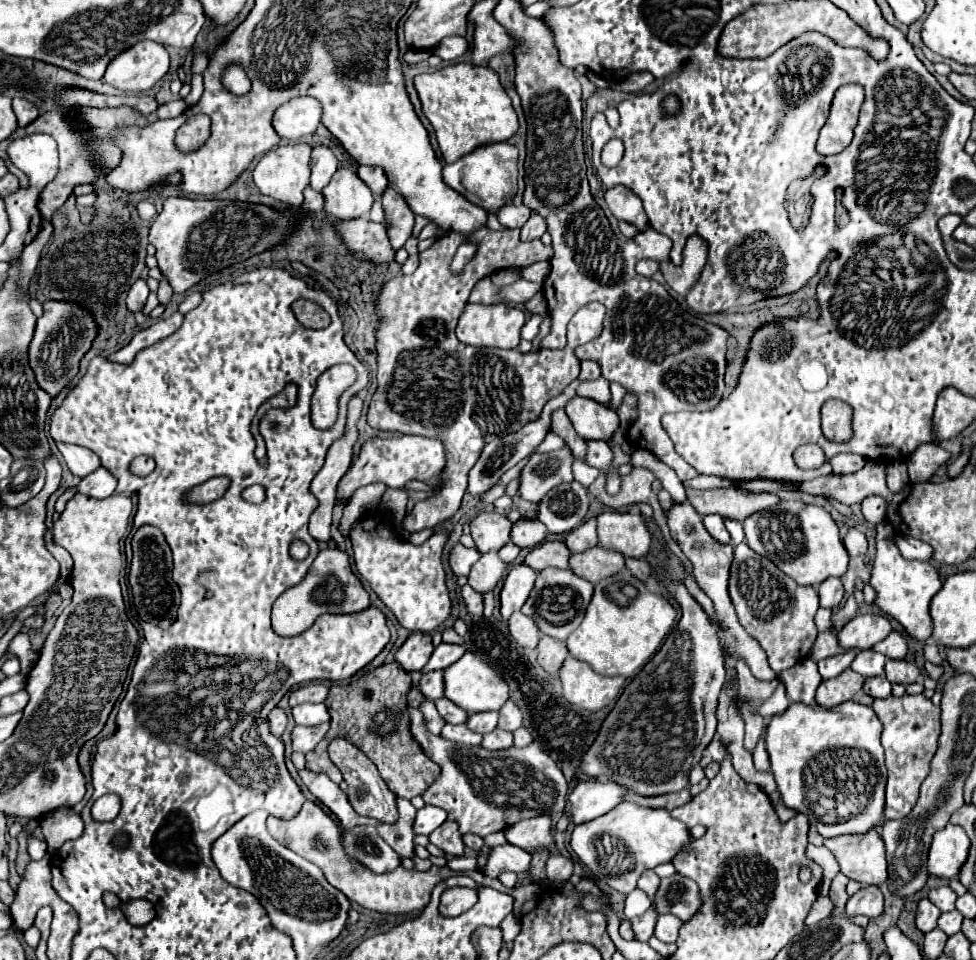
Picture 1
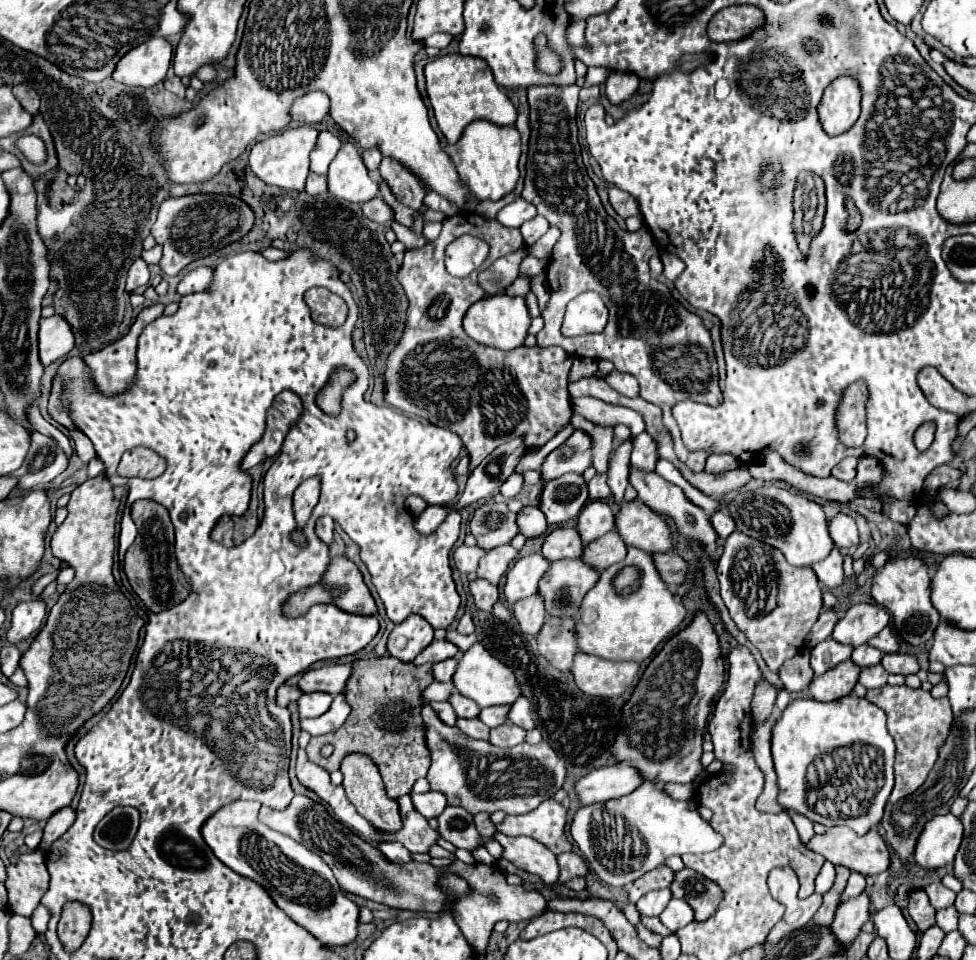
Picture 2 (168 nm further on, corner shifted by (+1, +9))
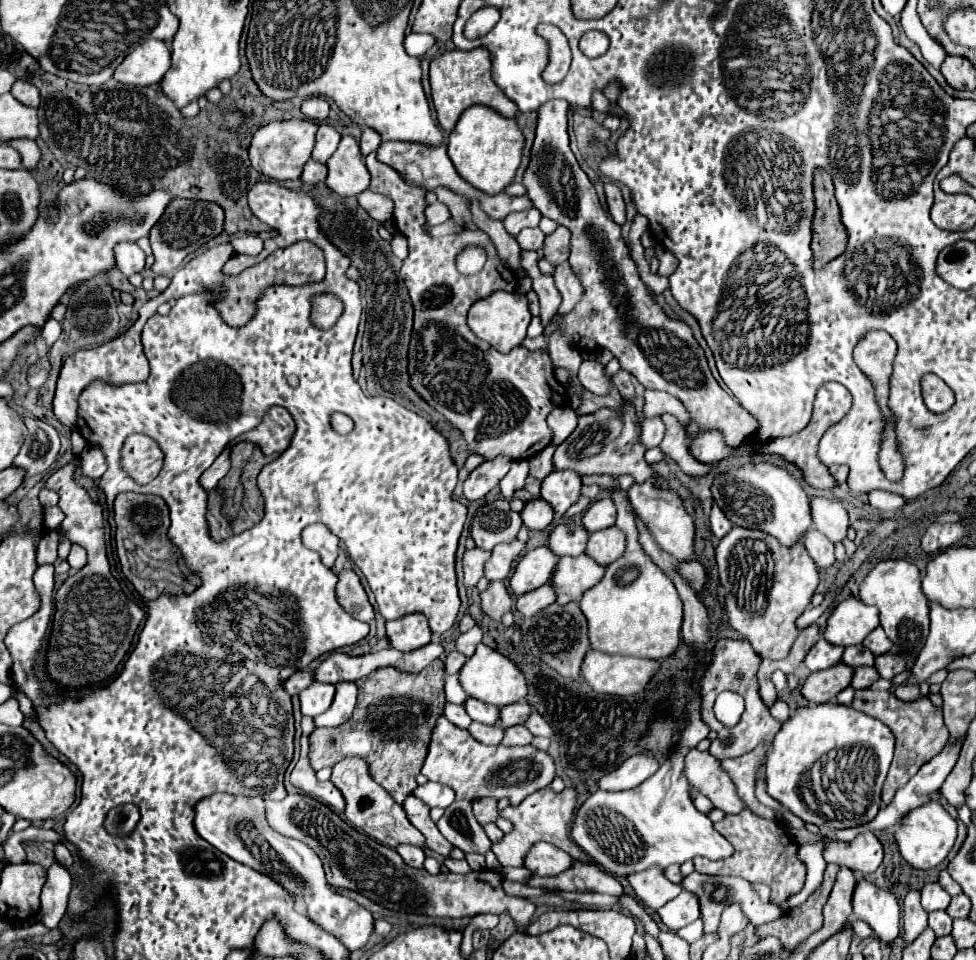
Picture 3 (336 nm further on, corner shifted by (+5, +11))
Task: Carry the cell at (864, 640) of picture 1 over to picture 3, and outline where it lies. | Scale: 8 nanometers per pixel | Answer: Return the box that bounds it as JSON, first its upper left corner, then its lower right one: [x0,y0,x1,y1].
[824,598,880,646]

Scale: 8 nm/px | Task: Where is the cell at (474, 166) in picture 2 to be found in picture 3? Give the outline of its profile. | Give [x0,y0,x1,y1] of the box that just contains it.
[448,106,524,194]

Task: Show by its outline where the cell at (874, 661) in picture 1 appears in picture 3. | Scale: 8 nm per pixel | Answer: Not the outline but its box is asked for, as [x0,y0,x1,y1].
[842,644,874,668]

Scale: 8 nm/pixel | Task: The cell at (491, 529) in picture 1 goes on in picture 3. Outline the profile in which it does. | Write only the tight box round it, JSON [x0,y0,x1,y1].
[470,498,522,550]

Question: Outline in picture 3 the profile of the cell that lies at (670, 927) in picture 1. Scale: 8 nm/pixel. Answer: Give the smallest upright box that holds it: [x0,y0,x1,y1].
[658,892,700,932]

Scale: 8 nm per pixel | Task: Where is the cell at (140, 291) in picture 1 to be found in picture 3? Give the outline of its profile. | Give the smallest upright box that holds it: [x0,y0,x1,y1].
[114,244,146,278]

